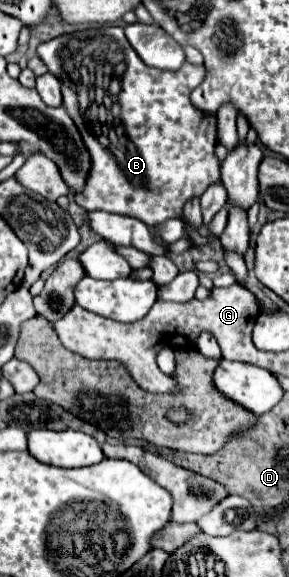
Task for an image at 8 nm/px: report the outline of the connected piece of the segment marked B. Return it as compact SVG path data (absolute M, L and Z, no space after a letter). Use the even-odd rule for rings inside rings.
M104 26L104 28L88 28L88 30L78 30L78 32L72 32L72 34L62 34L62 36L56 36L48 42L42 42L38 46L38 56L42 58L42 62L48 66L50 74L54 74L60 84L62 84L62 104L68 112L70 118L74 118L76 122L76 128L80 130L80 136L84 138L84 144L88 146L88 154L92 158L92 174L88 174L88 182L84 184L84 190L80 190L80 194L74 194L74 200L78 206L82 206L84 210L92 212L92 210L104 210L104 212L112 212L112 214L124 214L124 216L132 216L132 218L138 218L142 222L146 222L148 226L154 226L154 224L162 224L166 222L168 218L178 218L182 216L182 208L184 208L184 202L194 198L194 196L200 196L208 184L220 180L220 162L214 154L214 148L216 148L216 116L214 114L200 114L200 110L194 108L194 104L190 102L190 92L204 80L204 66L200 64L190 64L190 62L184 62L184 66L180 70L160 70L160 68L150 68L146 66L138 54L134 52L134 48L128 44L126 36L124 36L124 28L118 28L118 26ZM110 60L124 60L126 64L126 70L124 74L120 76L120 92L118 94L110 94Z

